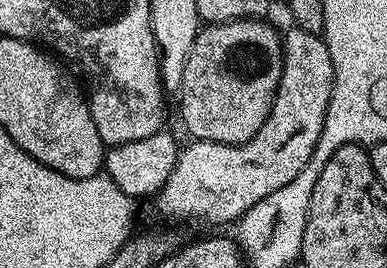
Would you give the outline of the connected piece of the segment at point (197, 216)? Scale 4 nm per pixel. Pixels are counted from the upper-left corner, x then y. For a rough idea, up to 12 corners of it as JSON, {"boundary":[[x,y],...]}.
{"boundary":[[284,31],[263,128],[190,141],[163,217],[236,223],[305,169],[333,95],[321,34]]}

